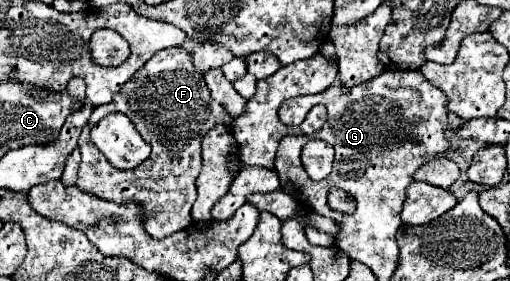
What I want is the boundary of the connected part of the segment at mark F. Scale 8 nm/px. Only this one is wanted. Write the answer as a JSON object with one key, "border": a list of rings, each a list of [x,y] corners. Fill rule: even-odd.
{"border":[[[172,47],[156,53],[124,87],[114,95],[112,103],[96,107],[90,121],[82,129],[78,147],[82,151],[80,171],[76,185],[92,191],[108,201],[140,201],[146,209],[146,231],[154,239],[164,239],[192,223],[190,209],[196,201],[194,181],[200,173],[200,141],[216,123],[228,125],[230,117],[224,115],[222,105],[210,97],[204,77],[196,73],[192,53],[184,47]],[[112,111],[122,111],[136,125],[140,135],[152,145],[150,157],[134,169],[120,171],[90,141],[90,129]]]}

